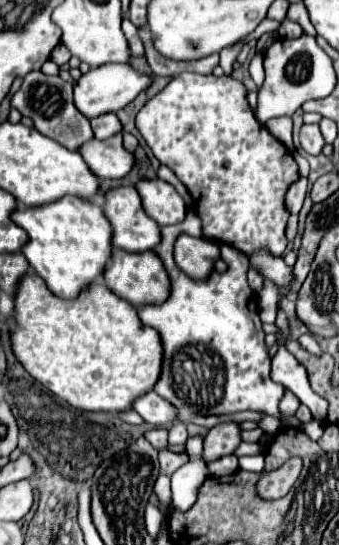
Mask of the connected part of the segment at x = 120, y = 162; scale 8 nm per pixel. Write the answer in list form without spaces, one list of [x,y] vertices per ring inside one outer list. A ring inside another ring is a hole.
[[[117,134],[109,140],[87,142],[81,150],[87,166],[101,178],[125,178],[135,168],[135,156],[125,150],[123,136]]]

